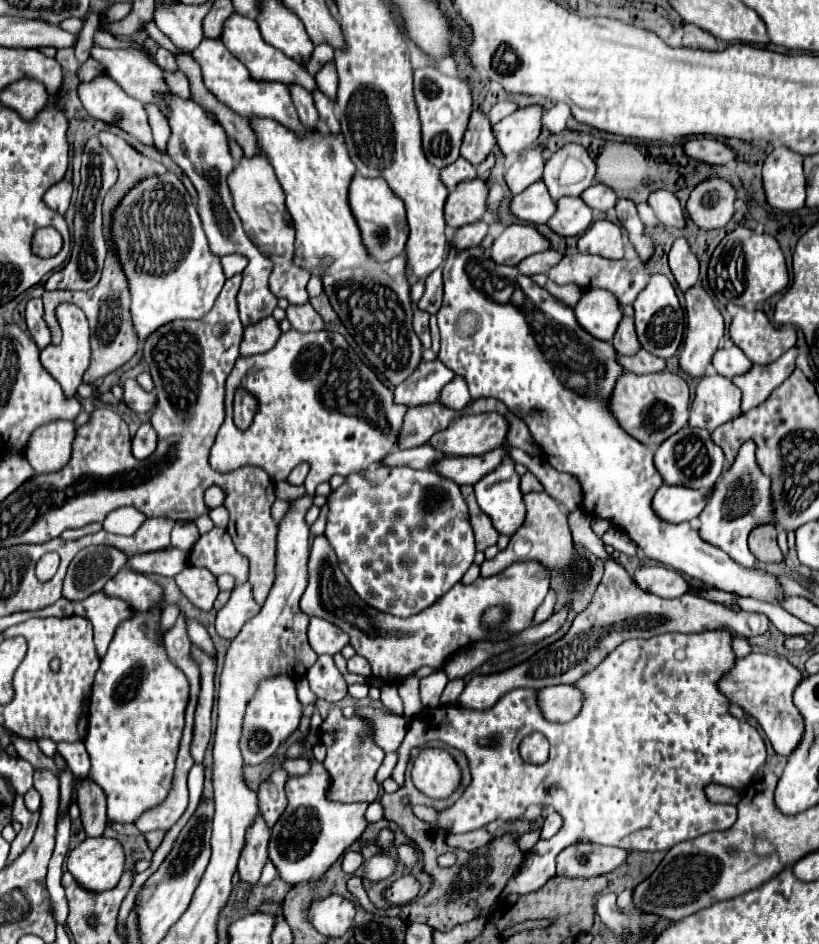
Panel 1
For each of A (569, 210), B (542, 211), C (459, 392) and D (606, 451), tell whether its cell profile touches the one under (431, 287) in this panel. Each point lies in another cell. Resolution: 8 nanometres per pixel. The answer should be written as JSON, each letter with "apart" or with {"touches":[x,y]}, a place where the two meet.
{"A":"apart","B":"apart","C":"apart","D":{"touches":[443,290]}}

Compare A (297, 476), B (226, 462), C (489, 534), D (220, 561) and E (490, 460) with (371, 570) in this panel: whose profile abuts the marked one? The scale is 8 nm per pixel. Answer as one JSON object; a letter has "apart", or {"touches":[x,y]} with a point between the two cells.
{"A":"apart","B":{"touches":[363,470]},"C":{"touches":[469,517]},"D":"apart","E":{"touches":[444,477]}}

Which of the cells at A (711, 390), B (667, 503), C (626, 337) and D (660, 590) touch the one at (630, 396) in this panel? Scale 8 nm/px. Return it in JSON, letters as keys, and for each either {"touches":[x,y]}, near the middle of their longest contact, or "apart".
{"A":{"touches":[689,414]},"B":"apart","C":"apart","D":"apart"}

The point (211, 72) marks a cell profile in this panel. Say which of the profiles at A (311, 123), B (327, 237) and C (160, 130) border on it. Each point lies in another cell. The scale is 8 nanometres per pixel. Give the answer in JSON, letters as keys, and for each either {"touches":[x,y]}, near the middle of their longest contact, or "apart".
{"A":{"touches":[296,109]},"B":{"touches":[281,124]},"C":"apart"}

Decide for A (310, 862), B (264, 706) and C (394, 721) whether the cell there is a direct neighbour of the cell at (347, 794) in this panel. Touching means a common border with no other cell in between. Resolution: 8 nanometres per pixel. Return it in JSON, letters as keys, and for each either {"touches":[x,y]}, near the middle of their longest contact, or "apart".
{"A":{"touches":[327,786]},"B":"apart","C":{"touches":[373,731]}}

